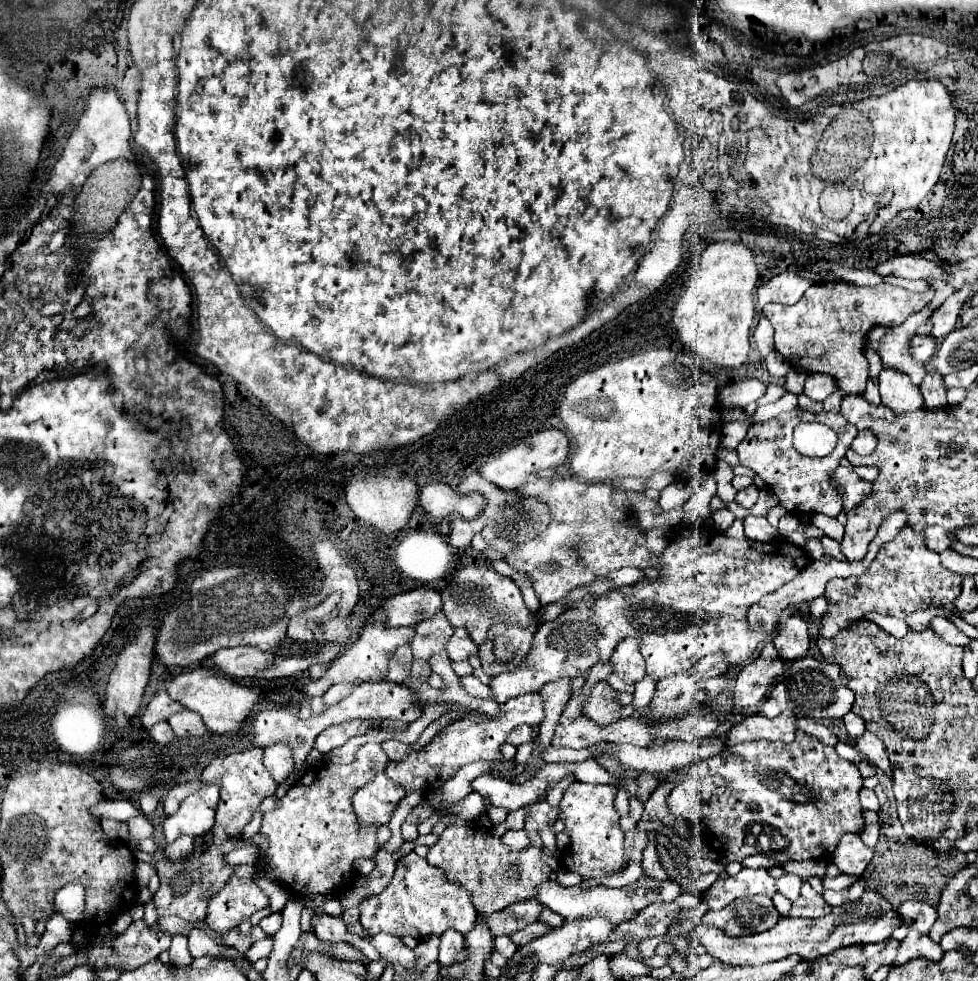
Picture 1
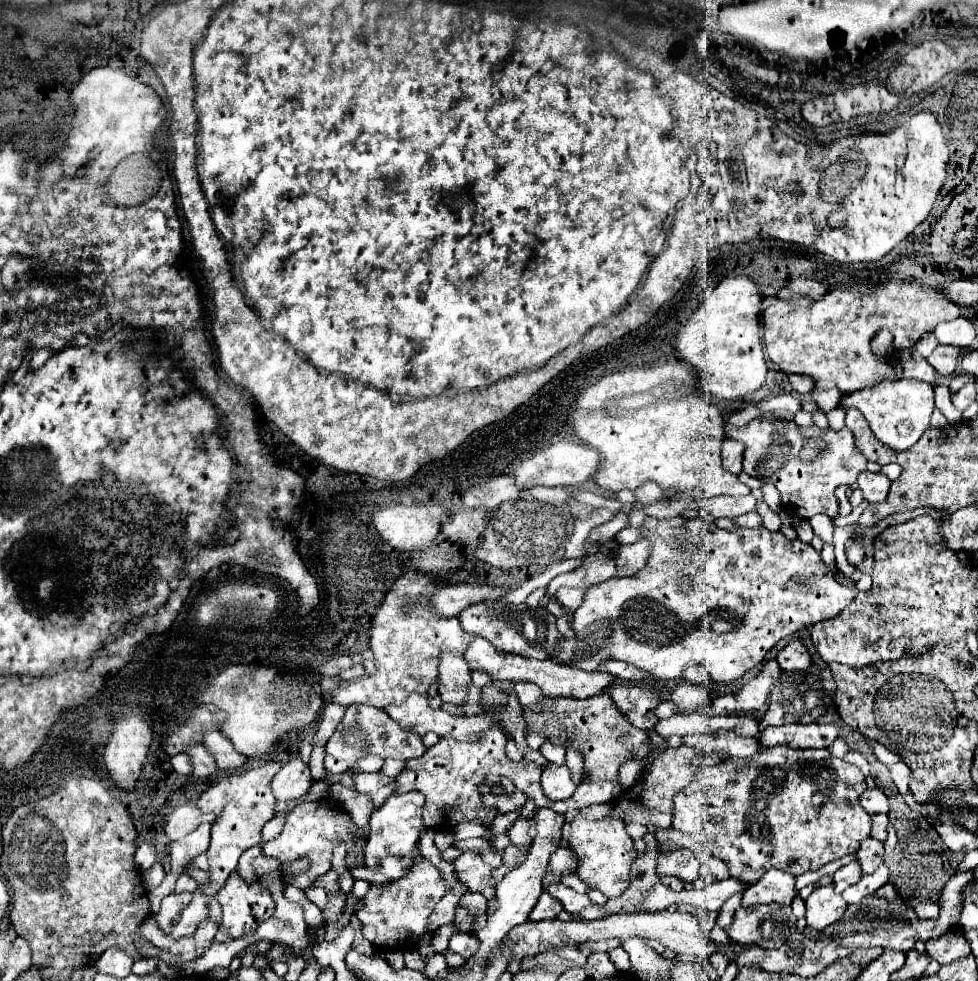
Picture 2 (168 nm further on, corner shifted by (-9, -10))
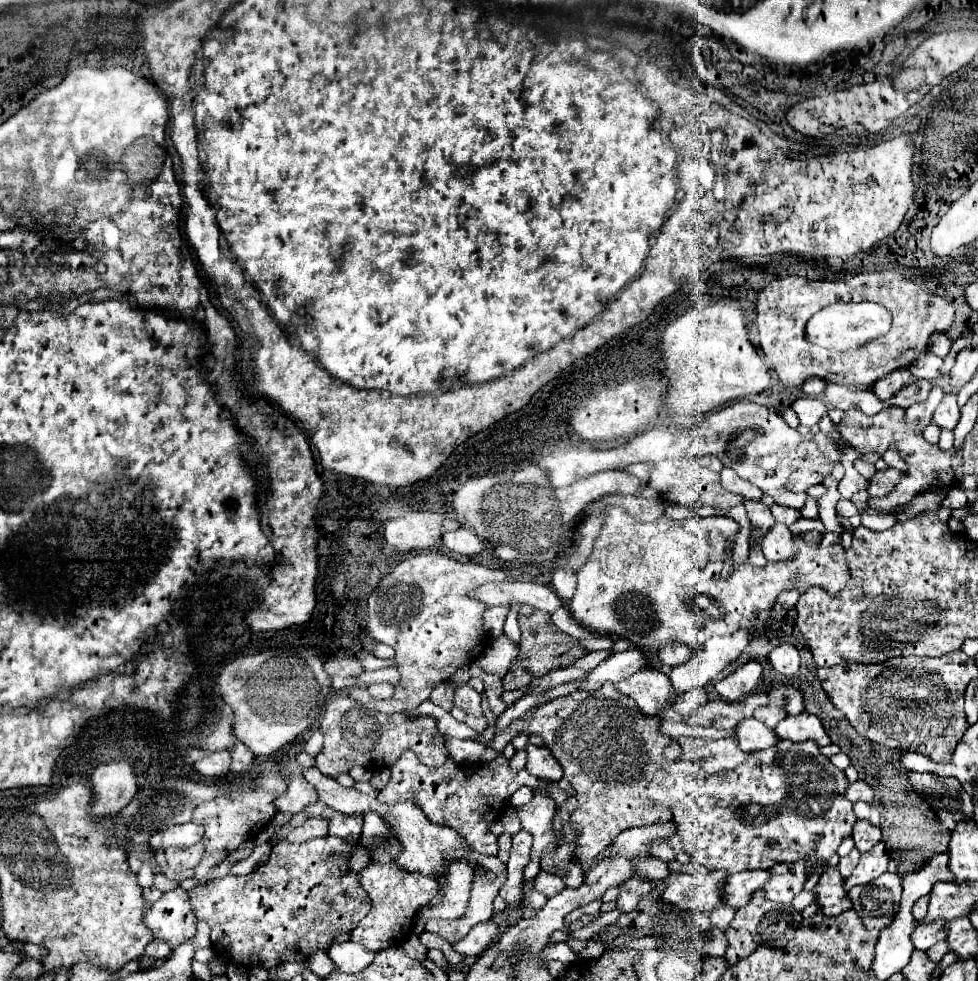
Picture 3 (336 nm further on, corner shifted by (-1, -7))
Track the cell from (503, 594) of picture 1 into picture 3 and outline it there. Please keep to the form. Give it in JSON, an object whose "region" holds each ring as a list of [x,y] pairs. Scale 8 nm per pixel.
{"region":[[[535,610],[531,616],[519,614],[519,626],[519,654],[523,658],[531,656],[533,674],[547,674],[551,668],[567,666],[575,658],[585,656],[585,650],[575,642],[575,638],[563,634],[543,610]]]}

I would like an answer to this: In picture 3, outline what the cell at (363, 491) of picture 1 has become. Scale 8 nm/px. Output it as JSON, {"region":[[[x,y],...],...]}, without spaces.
{"region":[[[409,512],[401,518],[385,520],[385,542],[399,552],[423,550],[441,542],[443,514],[437,512]]]}

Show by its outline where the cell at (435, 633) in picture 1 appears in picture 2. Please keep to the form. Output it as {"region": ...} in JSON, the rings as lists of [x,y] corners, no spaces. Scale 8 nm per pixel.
{"region":[[[443,651],[439,663],[439,695],[453,705],[467,703],[467,691],[471,685],[471,671],[467,661],[451,651]]]}

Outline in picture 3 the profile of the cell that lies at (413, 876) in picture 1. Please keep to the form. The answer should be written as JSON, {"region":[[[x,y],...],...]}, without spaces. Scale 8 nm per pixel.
{"region":[[[371,862],[361,870],[361,886],[371,898],[369,914],[353,928],[351,940],[363,944],[371,952],[379,952],[391,946],[401,946],[413,932],[413,922],[417,912],[431,902],[431,898],[439,892],[439,884],[435,876],[425,876],[421,872],[403,872],[395,868],[395,864],[379,864]]]}

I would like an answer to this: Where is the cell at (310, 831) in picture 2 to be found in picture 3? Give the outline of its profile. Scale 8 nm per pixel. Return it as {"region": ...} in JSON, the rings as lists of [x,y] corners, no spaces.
{"region":[[[305,820],[301,826],[293,828],[287,836],[279,838],[283,842],[305,842],[311,840],[311,836],[327,836],[329,822],[327,820]]]}

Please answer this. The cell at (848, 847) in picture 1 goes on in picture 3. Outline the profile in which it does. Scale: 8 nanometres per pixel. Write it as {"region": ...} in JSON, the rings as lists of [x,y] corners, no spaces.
{"region":[[[857,820],[851,836],[855,840],[855,848],[859,848],[859,852],[865,854],[869,852],[869,848],[873,848],[881,840],[881,830],[877,826],[871,826],[865,820]]]}

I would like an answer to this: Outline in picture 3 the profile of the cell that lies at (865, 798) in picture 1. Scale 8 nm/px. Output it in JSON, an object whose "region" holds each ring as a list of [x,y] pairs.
{"region":[[[857,780],[855,784],[851,784],[851,786],[847,788],[847,798],[849,798],[851,802],[859,802],[859,800],[863,800],[863,802],[873,802],[873,790],[871,790],[863,780]]]}

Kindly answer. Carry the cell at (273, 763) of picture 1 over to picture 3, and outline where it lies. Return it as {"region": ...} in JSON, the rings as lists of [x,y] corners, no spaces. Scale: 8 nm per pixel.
{"region":[[[297,766],[289,776],[287,792],[275,800],[275,808],[279,812],[299,812],[307,804],[313,804],[315,800],[317,800],[315,788],[311,788],[311,784],[305,780],[303,768]]]}

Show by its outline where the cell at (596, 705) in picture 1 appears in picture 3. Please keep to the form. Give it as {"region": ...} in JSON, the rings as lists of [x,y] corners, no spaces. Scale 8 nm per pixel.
{"region":[[[641,670],[621,682],[615,684],[615,688],[633,698],[645,716],[657,716],[659,708],[663,708],[671,698],[671,682],[667,680],[667,674],[659,670]]]}

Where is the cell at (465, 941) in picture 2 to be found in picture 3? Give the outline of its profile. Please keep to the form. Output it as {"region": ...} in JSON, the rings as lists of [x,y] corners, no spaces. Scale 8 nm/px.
{"region":[[[481,922],[481,924],[477,924],[477,926],[473,926],[471,930],[469,930],[469,934],[467,936],[463,936],[461,940],[457,940],[457,942],[453,942],[451,946],[453,946],[453,950],[455,952],[459,952],[459,954],[463,954],[463,956],[477,956],[477,954],[483,954],[487,948],[489,948],[489,944],[497,938],[497,924],[495,922]]]}

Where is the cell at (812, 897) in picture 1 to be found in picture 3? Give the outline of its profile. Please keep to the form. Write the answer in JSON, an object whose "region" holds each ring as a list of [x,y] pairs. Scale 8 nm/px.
{"region":[[[837,866],[827,868],[825,874],[821,874],[817,886],[813,888],[813,894],[815,904],[825,916],[839,916],[841,912],[851,910],[851,902],[847,898],[847,892],[843,890],[843,878],[839,876]]]}

